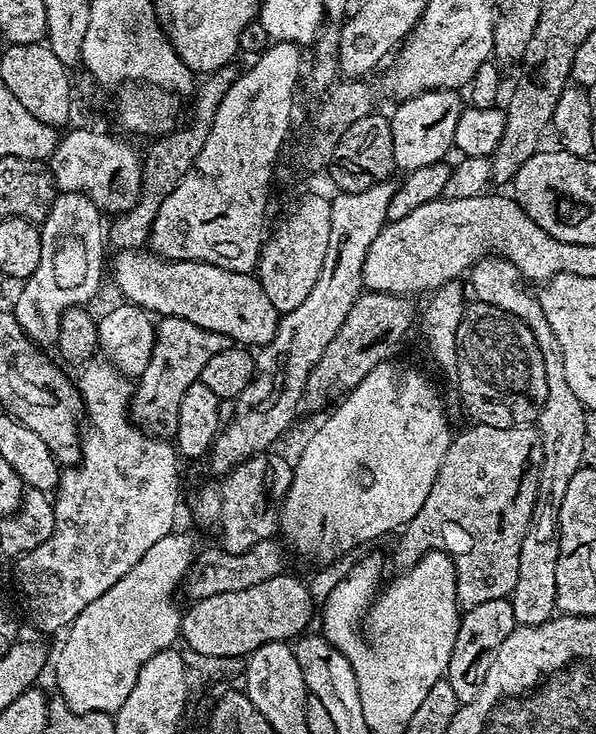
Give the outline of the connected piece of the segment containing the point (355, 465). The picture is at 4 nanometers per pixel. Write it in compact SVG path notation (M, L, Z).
M391 358L374 367L354 386L294 460L292 481L278 508L278 532L284 535L283 543L304 560L328 564L359 544L368 544L395 528L403 529L422 510L422 502L426 502L426 494L430 494L434 478L438 478L438 466L442 466L454 435L444 413L444 400L426 373L395 362Z

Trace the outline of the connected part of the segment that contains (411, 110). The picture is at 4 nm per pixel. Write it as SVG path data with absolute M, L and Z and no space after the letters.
M436 88L432 92L423 92L417 96L412 96L408 100L399 101L395 105L396 109L390 112L392 121L392 137L394 138L394 162L401 173L407 174L418 170L418 166L430 166L441 163L445 159L444 155L454 148L454 126L458 126L458 118L462 111L459 91L450 88Z

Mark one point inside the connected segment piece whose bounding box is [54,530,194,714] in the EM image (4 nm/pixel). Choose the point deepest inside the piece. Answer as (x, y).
(108, 643)

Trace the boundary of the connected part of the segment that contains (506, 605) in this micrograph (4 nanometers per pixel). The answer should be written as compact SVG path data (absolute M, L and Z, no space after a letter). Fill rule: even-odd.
M508 598L482 602L482 606L474 606L461 615L460 629L446 673L446 679L453 687L454 694L458 694L461 704L468 704L478 698L478 690L482 690L482 682L486 682L486 670L490 670L490 662L494 662L498 646L506 642L506 638L517 626L512 602Z

